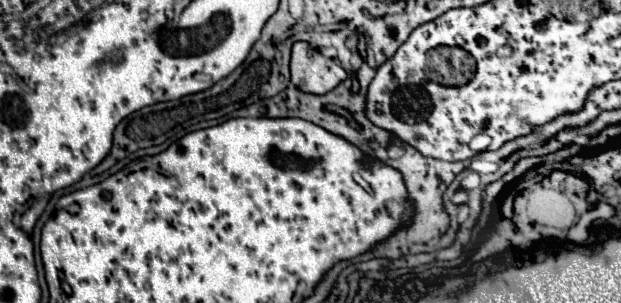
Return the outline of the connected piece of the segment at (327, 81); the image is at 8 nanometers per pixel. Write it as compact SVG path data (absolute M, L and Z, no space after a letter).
M296 42L292 46L290 74L292 84L310 94L326 94L346 78L338 62L322 56L308 42Z

